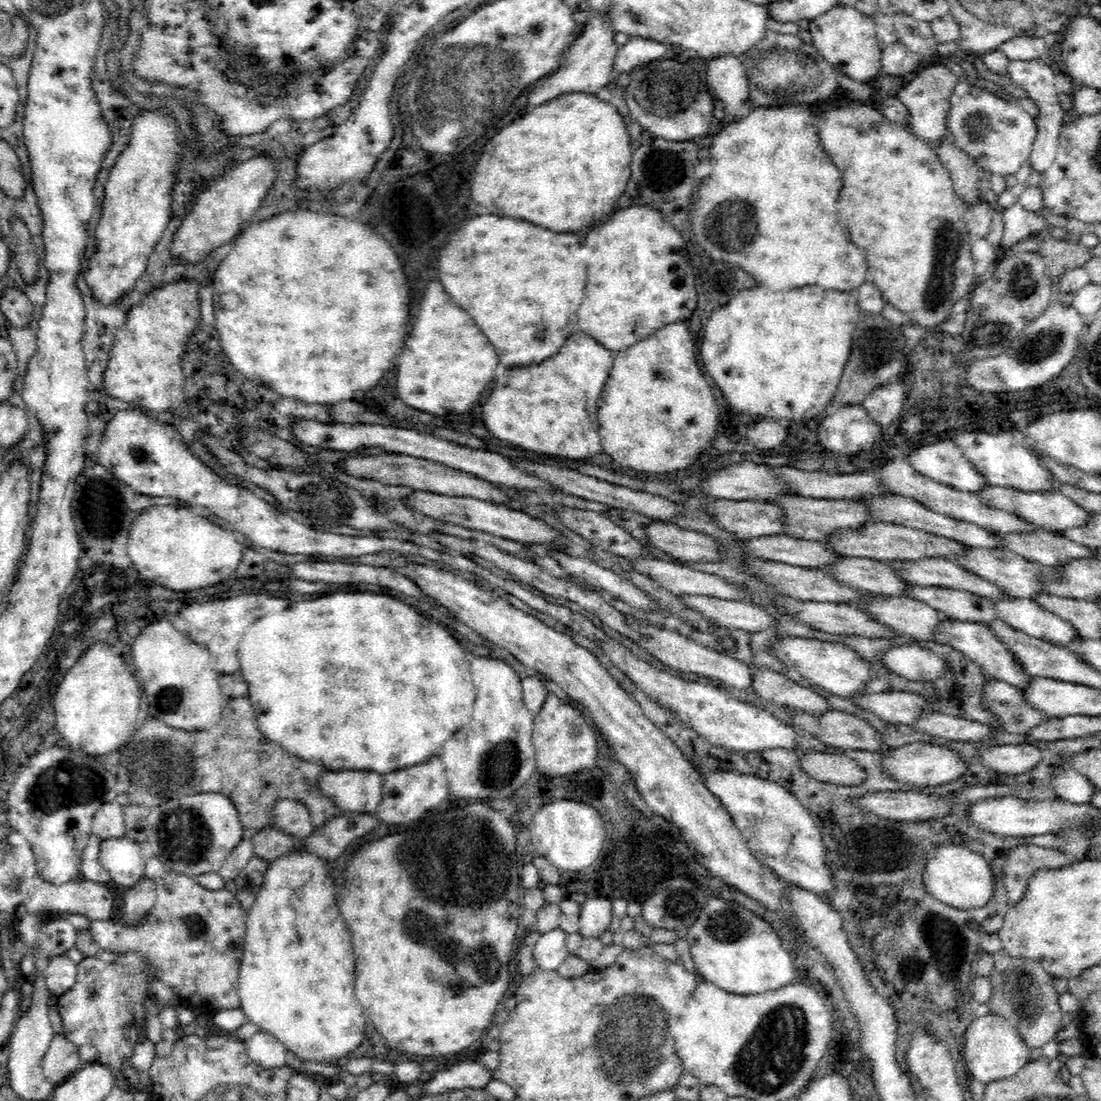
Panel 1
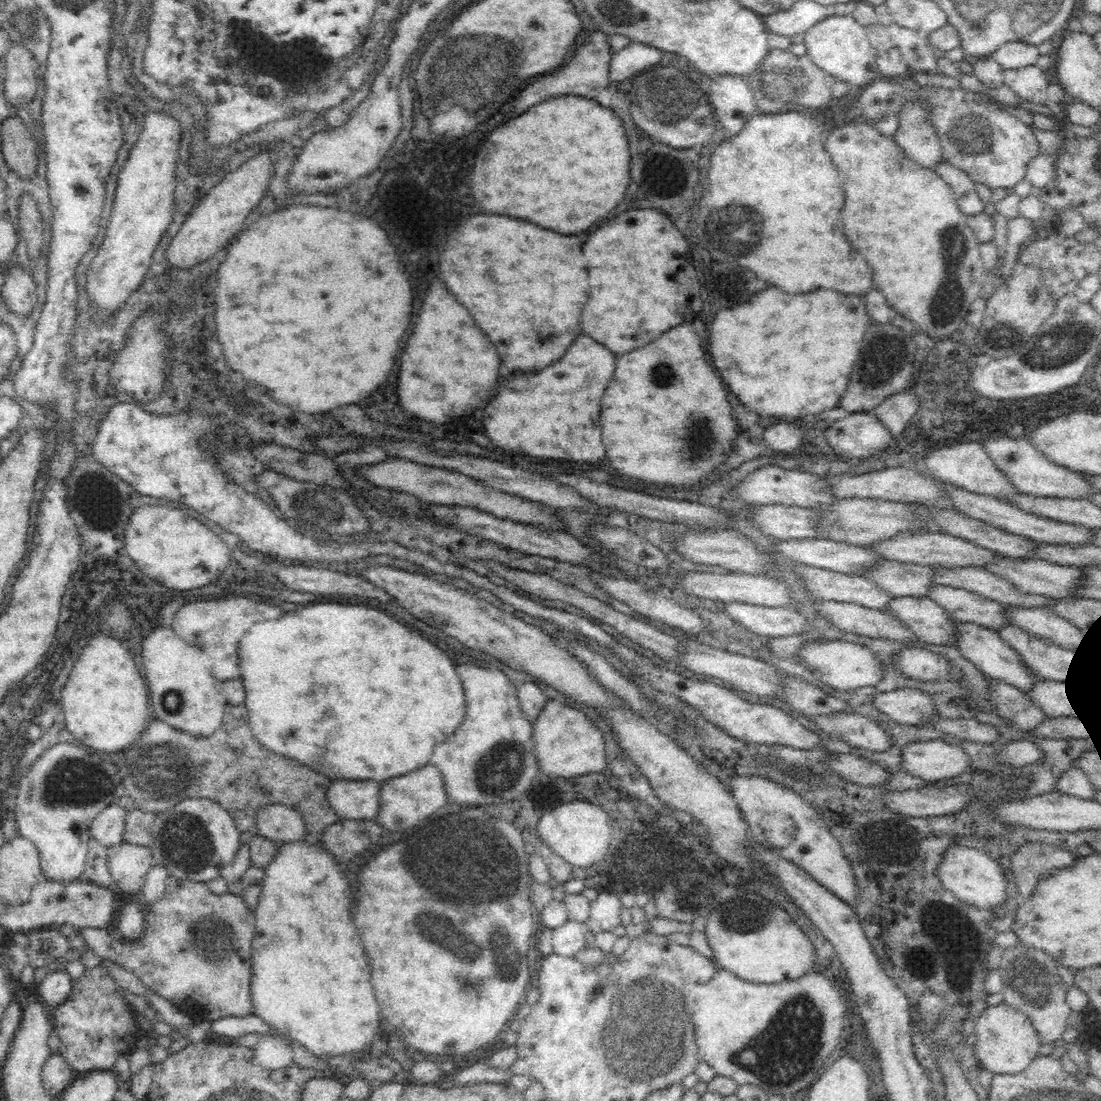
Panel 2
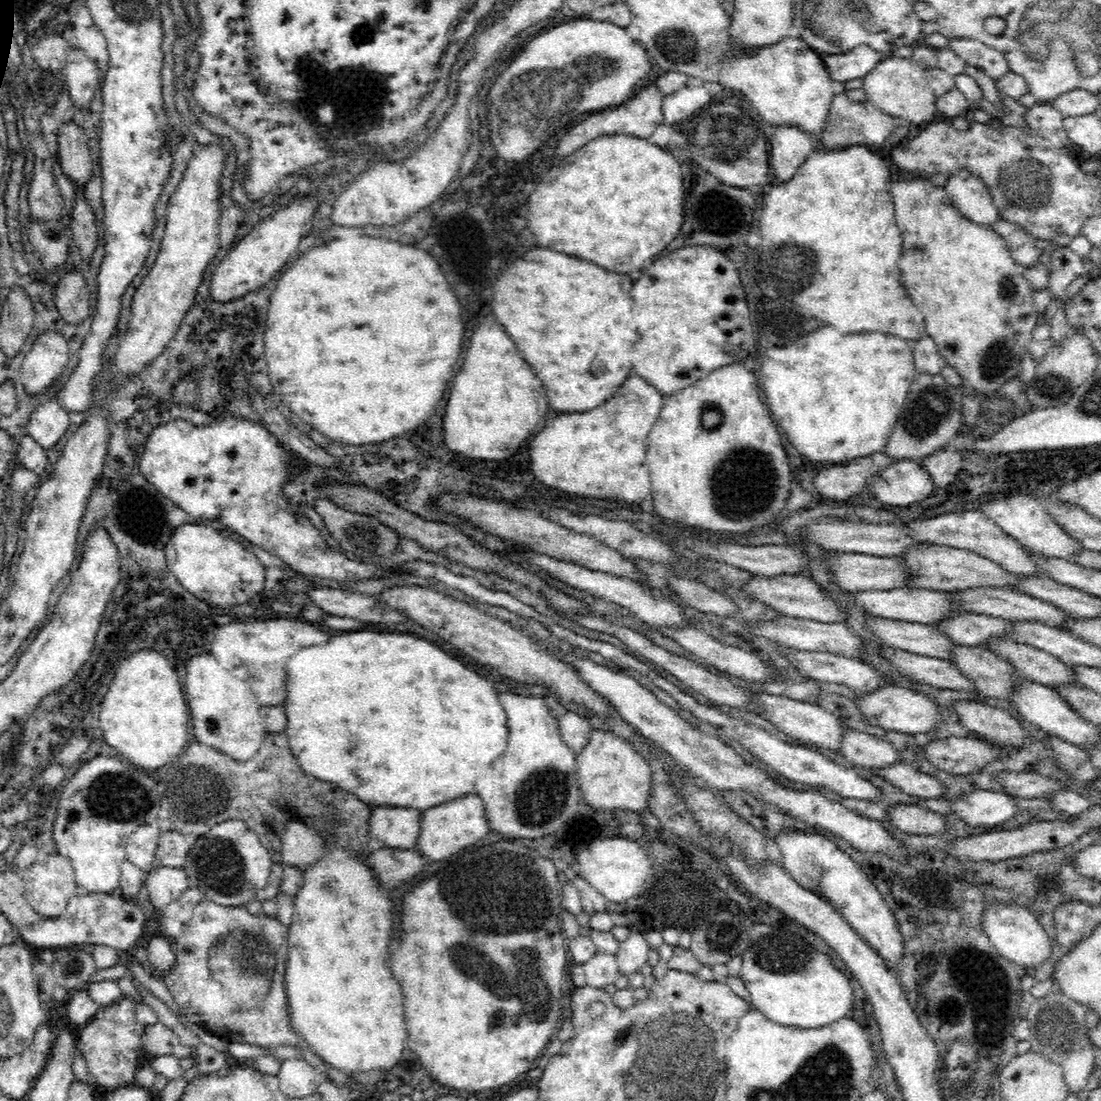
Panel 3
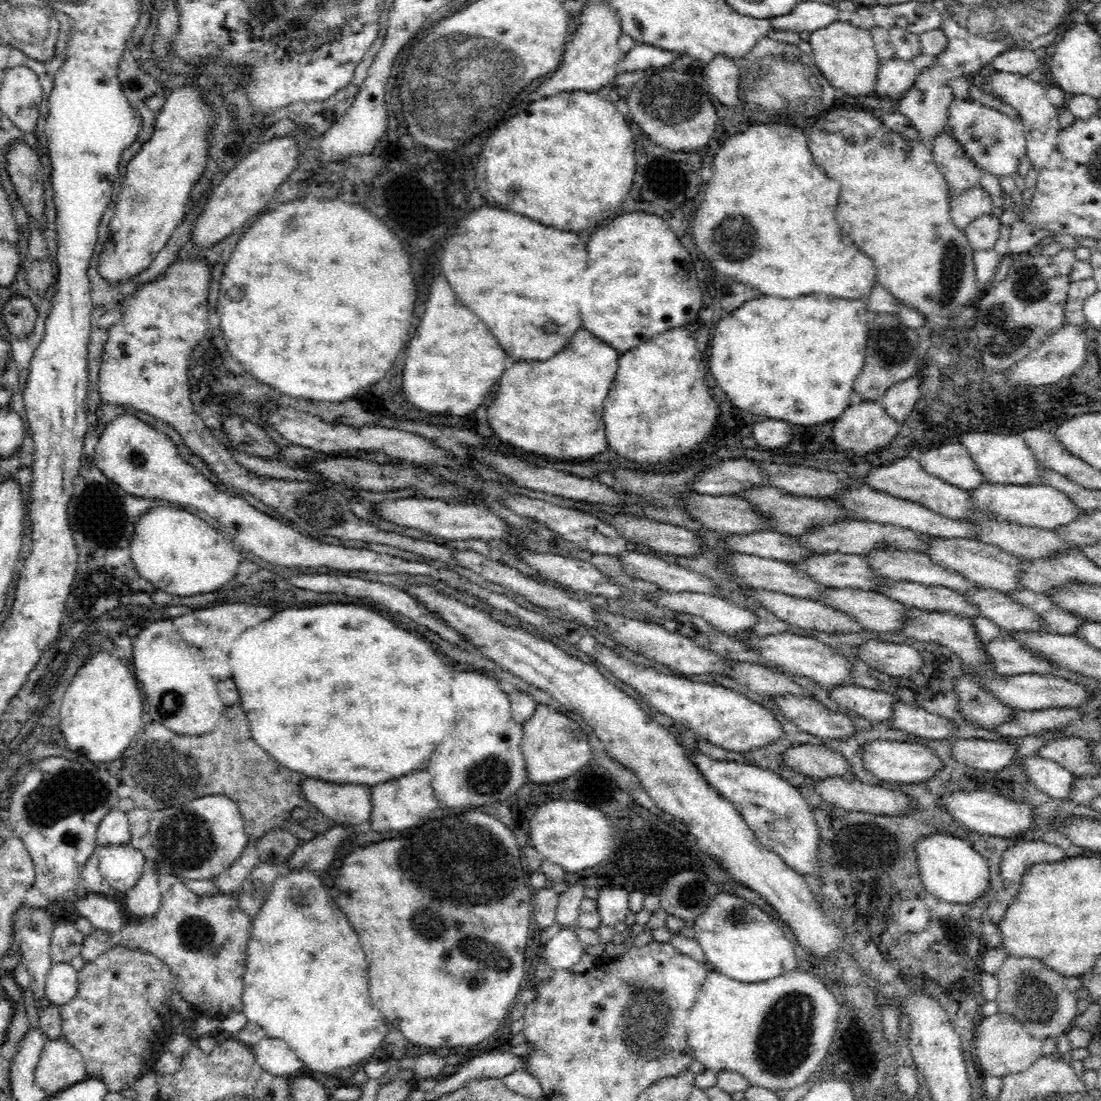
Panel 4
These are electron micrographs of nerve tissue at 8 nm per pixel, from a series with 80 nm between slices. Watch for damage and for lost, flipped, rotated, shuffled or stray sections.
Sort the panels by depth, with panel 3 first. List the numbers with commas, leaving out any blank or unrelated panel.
3, 2, 1, 4

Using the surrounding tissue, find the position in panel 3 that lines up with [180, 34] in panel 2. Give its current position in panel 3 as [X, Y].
[241, 57]

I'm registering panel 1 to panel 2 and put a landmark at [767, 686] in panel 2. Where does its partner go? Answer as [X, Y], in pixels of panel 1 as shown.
[762, 687]

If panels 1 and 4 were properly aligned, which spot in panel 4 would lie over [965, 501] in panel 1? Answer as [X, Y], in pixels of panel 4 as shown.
[975, 501]

